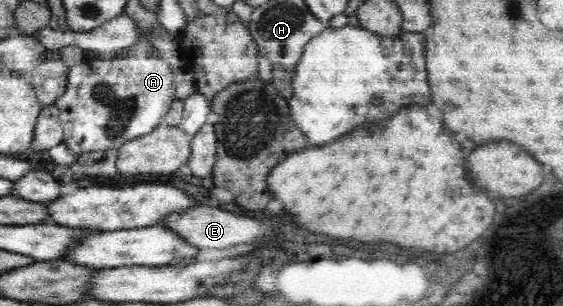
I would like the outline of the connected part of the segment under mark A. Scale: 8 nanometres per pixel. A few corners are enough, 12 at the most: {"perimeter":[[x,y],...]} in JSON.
{"perimeter":[[157,55],[88,56],[55,101],[76,154],[156,130],[178,99]]}

